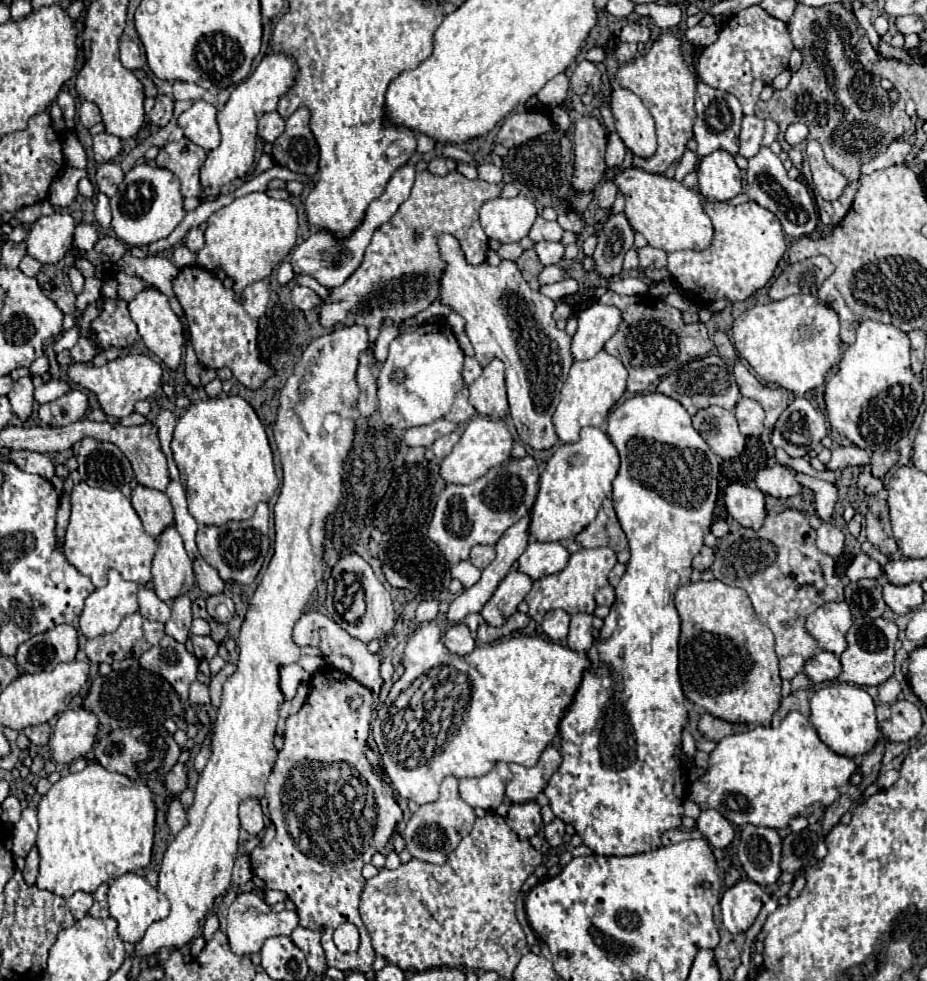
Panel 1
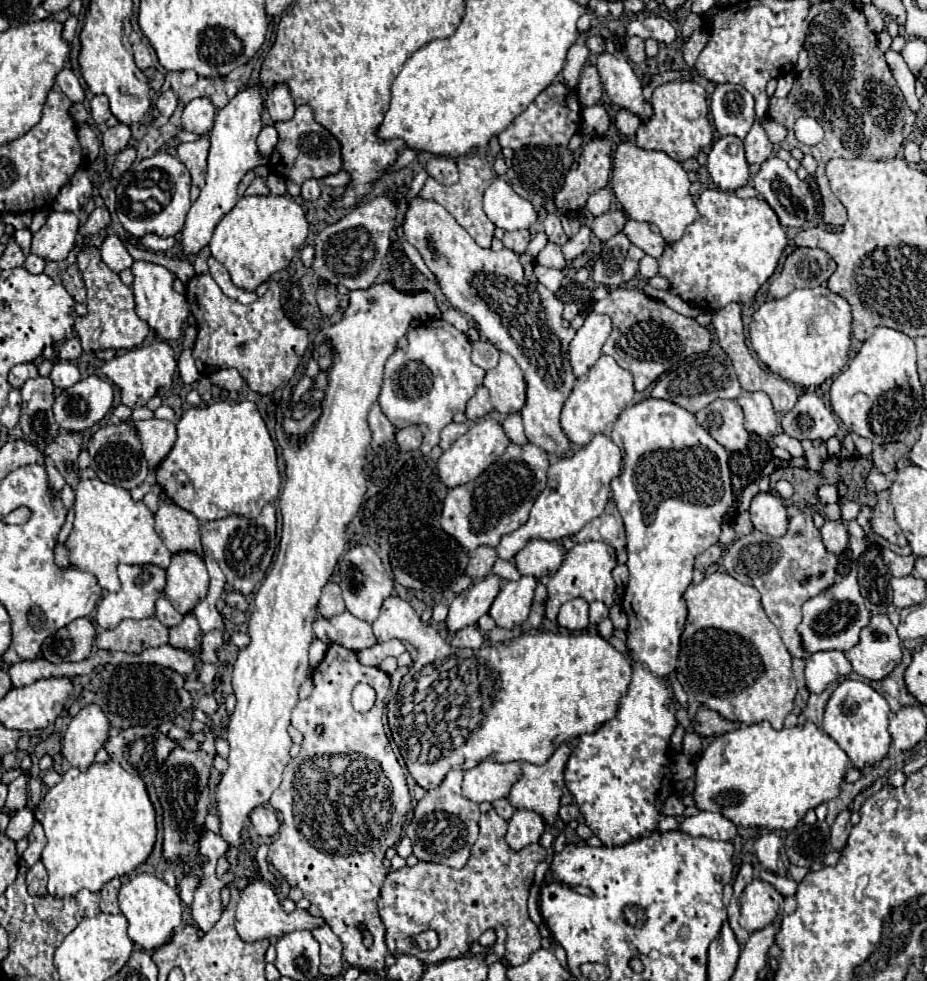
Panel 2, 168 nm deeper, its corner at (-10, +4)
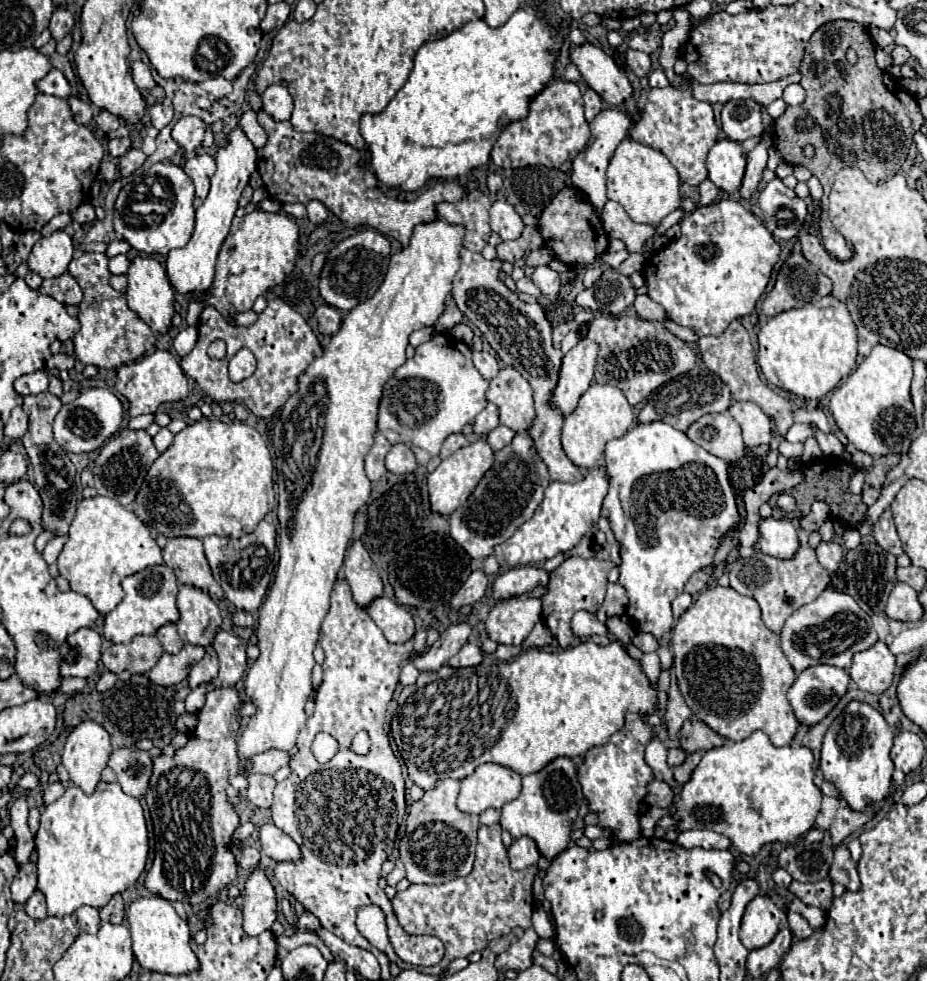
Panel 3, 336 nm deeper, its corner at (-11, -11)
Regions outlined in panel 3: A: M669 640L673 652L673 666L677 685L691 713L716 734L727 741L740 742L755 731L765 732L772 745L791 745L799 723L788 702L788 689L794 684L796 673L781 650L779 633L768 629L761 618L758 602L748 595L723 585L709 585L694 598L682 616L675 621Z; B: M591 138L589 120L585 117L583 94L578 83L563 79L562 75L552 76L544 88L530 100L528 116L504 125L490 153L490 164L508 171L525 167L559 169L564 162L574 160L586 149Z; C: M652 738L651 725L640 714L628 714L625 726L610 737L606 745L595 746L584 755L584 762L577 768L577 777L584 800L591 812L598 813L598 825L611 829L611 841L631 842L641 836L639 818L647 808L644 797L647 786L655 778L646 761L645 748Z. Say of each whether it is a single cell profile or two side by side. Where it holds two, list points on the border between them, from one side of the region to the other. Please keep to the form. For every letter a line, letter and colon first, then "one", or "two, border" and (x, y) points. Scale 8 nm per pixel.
A: one
B: one
C: one

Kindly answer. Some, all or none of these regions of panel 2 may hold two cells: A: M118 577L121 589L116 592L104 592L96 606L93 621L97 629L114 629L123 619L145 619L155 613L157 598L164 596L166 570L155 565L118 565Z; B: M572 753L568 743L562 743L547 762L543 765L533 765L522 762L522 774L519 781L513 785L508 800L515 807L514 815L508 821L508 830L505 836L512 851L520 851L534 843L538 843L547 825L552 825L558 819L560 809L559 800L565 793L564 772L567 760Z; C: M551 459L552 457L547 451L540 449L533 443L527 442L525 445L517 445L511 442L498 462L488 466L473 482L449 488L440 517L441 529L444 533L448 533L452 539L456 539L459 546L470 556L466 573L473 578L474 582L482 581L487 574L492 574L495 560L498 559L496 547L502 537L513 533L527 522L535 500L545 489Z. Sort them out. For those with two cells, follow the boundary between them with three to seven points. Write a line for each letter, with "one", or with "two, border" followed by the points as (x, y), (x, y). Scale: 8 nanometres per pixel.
A: one
B: two, border (516, 810), (518, 808), (532, 809), (547, 824)
C: two, border (495, 547), (481, 544), (469, 555)

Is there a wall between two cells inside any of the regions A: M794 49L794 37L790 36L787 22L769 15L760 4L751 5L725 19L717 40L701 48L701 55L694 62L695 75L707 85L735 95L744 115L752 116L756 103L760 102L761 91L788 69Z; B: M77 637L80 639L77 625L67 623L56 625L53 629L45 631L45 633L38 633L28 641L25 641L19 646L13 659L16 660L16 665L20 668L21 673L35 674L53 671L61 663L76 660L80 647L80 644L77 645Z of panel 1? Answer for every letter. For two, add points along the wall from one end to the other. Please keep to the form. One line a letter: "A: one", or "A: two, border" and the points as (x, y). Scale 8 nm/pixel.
A: one
B: one

